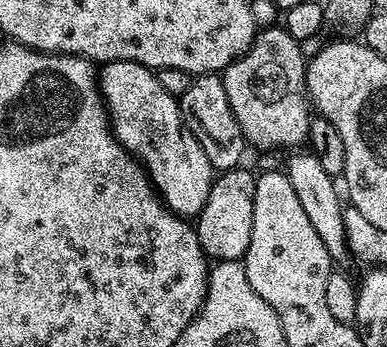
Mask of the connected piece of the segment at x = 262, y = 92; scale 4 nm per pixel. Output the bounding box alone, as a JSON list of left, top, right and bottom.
[220,24,311,152]

